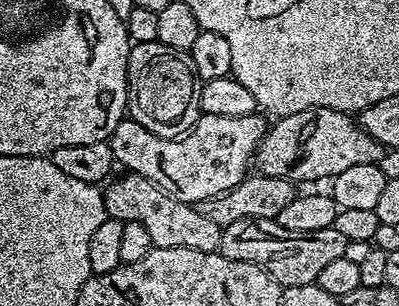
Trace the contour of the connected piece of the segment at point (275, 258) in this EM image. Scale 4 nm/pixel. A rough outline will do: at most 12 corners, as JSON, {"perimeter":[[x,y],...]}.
{"perimeter":[[278,219],[224,227],[219,251],[283,288],[316,283],[344,256],[334,226],[297,234]]}

